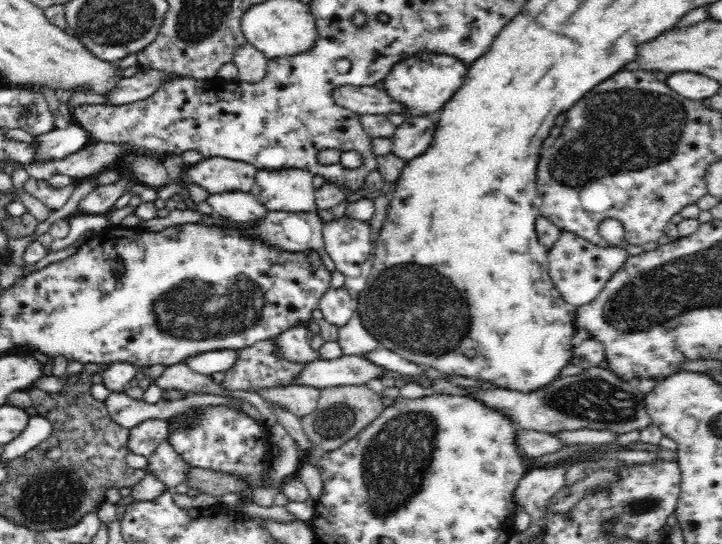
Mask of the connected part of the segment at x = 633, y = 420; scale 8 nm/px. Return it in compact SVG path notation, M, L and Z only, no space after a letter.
M589 368L575 376L557 377L546 386L530 392L521 390L496 389L470 393L470 396L484 400L510 417L519 430L534 430L556 436L559 432L590 429L608 430L620 434L643 431L653 424L645 405L645 393L638 389L636 381L624 381L609 368Z

